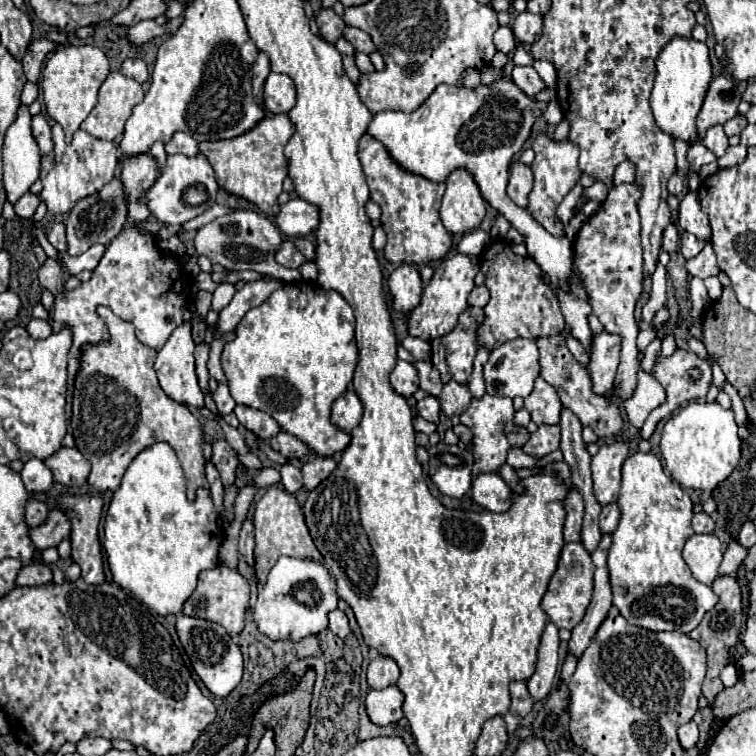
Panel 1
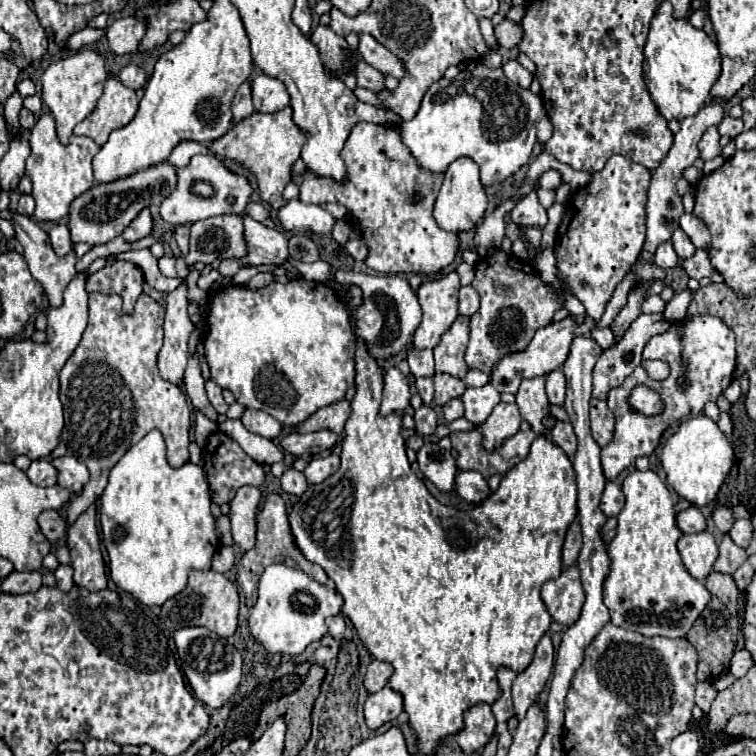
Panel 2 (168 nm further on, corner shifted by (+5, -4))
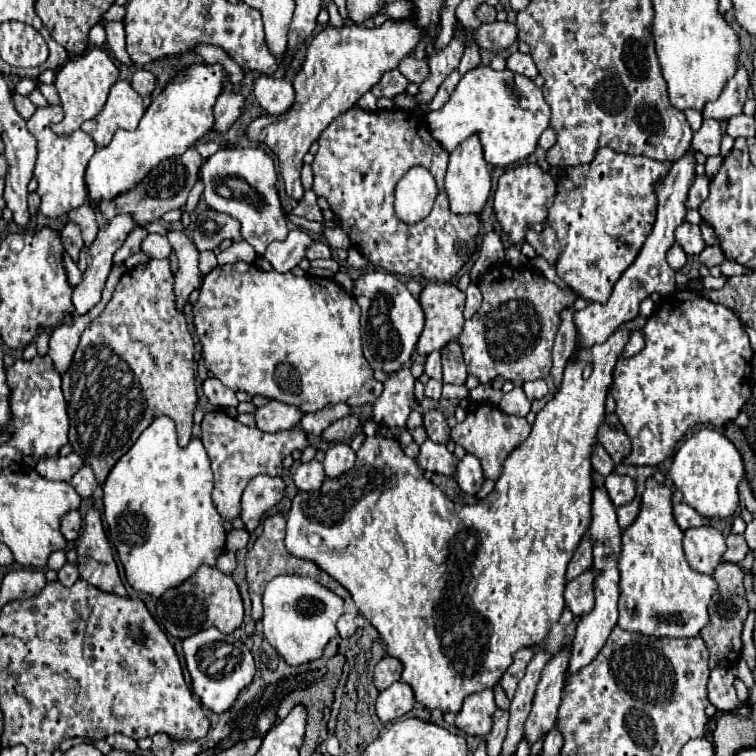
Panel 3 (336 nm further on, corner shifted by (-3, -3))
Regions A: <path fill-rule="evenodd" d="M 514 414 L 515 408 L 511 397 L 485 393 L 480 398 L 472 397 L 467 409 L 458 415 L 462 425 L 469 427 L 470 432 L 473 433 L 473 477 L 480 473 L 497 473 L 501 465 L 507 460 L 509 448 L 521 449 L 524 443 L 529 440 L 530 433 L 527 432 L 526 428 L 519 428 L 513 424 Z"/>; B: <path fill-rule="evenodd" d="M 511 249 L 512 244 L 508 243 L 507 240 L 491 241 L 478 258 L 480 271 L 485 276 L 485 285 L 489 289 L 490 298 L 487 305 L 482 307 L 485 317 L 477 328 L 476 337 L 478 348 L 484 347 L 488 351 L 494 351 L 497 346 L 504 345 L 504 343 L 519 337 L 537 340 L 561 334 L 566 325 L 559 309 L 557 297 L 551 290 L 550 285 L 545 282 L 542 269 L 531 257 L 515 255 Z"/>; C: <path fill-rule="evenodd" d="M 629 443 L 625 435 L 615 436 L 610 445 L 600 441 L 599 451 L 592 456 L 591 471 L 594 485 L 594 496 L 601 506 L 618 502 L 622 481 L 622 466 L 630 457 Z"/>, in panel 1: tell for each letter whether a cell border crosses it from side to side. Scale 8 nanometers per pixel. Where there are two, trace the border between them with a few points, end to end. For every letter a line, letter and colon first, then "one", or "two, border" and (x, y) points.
A: one
B: one
C: one

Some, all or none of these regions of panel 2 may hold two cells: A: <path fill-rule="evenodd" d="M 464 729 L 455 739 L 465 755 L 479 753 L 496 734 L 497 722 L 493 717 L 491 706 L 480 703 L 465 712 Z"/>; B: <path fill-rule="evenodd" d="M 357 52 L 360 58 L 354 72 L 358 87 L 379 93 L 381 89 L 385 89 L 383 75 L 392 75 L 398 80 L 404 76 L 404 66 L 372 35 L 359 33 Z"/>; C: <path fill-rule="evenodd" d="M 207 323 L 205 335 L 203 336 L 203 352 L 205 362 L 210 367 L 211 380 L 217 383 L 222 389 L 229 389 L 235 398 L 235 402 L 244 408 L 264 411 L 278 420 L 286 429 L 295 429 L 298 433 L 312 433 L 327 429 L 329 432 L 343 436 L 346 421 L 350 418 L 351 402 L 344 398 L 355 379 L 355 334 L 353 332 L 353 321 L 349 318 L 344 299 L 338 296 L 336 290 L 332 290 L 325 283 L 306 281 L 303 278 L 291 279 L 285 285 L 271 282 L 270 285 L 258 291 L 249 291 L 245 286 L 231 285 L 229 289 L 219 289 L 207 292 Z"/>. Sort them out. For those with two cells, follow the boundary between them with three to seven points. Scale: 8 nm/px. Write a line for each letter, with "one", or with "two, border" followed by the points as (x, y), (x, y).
A: one
B: two, border (360, 57), (372, 66), (383, 74)
C: two, border (344, 399), (342, 398), (318, 408), (294, 428)

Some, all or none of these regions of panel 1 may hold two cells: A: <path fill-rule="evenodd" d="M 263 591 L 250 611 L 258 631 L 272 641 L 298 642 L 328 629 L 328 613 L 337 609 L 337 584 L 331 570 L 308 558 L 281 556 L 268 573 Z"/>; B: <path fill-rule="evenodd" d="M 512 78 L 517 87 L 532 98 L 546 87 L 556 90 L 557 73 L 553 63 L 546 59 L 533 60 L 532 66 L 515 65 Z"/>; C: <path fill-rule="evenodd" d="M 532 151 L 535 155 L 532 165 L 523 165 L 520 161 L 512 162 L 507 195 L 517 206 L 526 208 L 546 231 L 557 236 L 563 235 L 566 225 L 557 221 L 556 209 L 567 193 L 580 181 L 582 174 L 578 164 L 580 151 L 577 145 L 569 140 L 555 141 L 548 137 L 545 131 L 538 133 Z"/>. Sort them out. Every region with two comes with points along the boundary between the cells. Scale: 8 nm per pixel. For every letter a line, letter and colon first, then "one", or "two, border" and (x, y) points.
A: one
B: two, border (532, 66), (539, 76), (546, 86)
C: two, border (530, 166), (529, 168), (533, 175), (533, 186), (529, 191), (526, 207)

